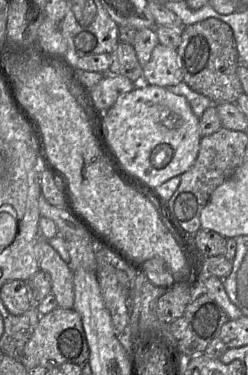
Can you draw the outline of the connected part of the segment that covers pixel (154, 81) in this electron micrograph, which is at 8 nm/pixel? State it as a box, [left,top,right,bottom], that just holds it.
[143,44,183,87]

